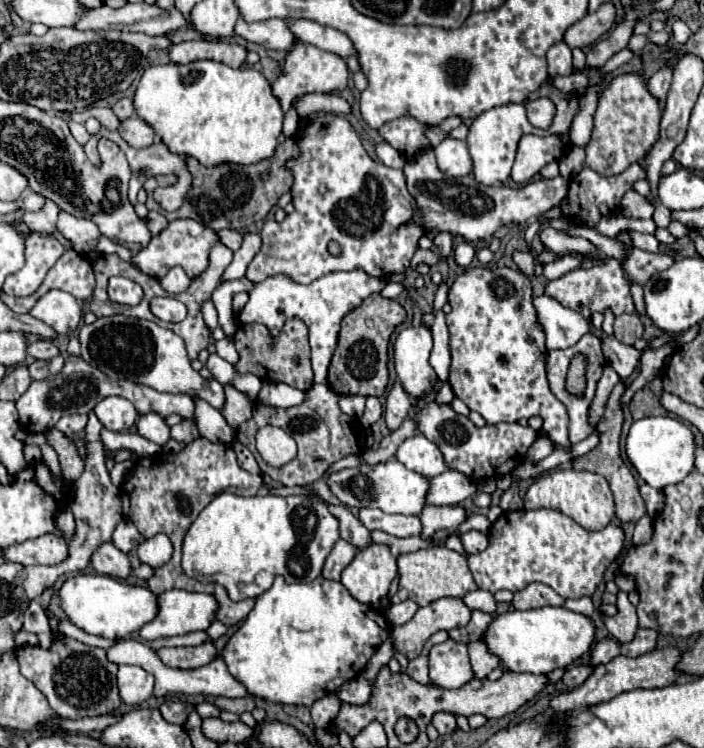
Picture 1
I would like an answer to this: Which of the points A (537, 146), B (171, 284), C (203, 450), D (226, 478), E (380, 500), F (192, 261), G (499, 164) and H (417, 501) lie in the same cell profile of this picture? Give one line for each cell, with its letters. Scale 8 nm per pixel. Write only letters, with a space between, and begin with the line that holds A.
A
B
C D
E H
F
G

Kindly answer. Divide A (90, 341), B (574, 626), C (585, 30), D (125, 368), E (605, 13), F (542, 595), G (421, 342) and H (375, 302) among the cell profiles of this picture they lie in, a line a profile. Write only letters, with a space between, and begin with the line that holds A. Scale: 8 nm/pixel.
A D
B
C E
F
G
H

